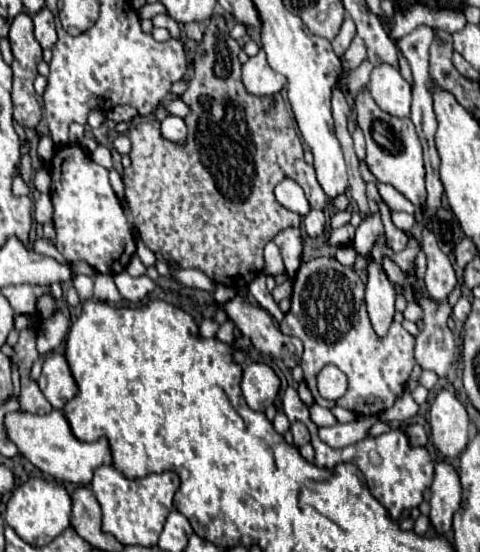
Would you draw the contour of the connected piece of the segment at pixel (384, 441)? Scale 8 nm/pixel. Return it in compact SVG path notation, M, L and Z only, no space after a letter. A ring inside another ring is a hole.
M292 387L286 389L284 399L282 399L282 407L284 407L284 413L288 415L290 421L302 421L310 429L312 445L316 451L316 465L332 469L338 463L354 463L364 473L372 495L388 509L392 519L398 519L404 509L414 509L422 503L422 493L432 483L434 463L432 463L432 459L424 447L412 449L408 445L408 437L404 433L390 431L390 433L384 433L378 437L366 437L366 439L362 439L354 445L342 447L342 449L332 449L324 441L320 441L318 425L314 425L314 421L310 419L308 407L300 401L298 393Z

